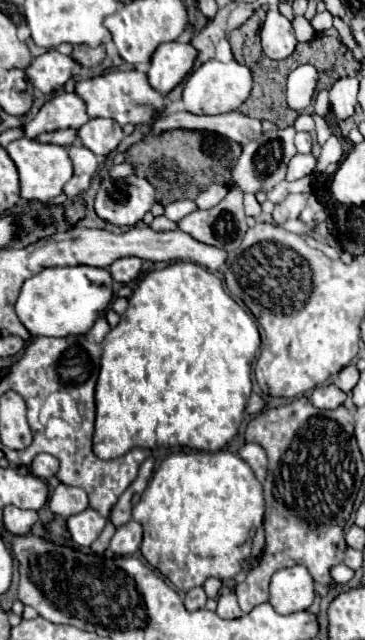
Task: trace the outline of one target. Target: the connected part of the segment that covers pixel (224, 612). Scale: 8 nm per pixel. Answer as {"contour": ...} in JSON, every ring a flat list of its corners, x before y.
{"contour":[[223,592,217,600,217,614,221,618,239,618,243,612,237,604,237,596,233,592]]}

